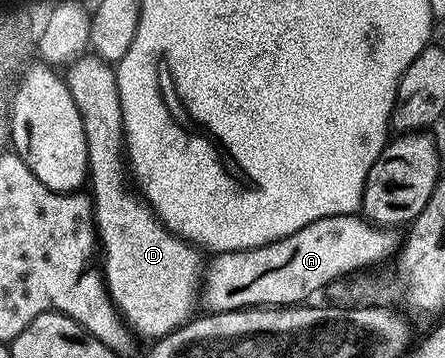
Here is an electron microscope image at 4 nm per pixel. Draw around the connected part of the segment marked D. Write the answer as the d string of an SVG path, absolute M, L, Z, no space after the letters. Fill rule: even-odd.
M86 52L68 63L67 69L69 71L63 74L63 81L67 91L68 101L77 109L77 114L81 117L79 122L79 129L84 132L85 139L87 140L87 156L89 157L89 164L87 167L87 173L93 177L93 182L96 186L95 192L93 191L94 199L94 225L97 228L98 241L101 247L103 255L103 273L105 275L105 282L108 288L109 296L113 302L113 305L118 310L118 313L125 319L126 325L130 331L137 335L147 339L147 342L156 341L159 338L164 338L170 334L171 331L175 331L183 323L189 321L194 315L195 302L193 300L193 294L195 292L195 284L200 283L201 280L201 267L199 268L199 258L197 256L198 251L192 247L190 243L185 242L184 239L178 238L177 235L172 235L168 230L158 221L153 210L150 209L148 203L140 196L137 195L131 188L121 182L121 173L126 173L127 166L123 161L123 131L121 129L121 106L118 104L118 92L117 92L117 72L116 69L110 63L106 62L104 58L97 57L96 53Z

